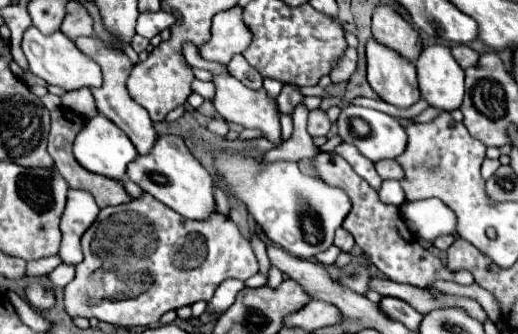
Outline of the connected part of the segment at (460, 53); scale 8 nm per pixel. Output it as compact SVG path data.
M456 44L456 46L452 46L452 54L454 54L456 62L458 62L464 70L470 68L470 66L476 66L476 64L478 64L478 58L480 58L480 54L478 54L476 50L472 50L470 46L466 46L466 44Z

